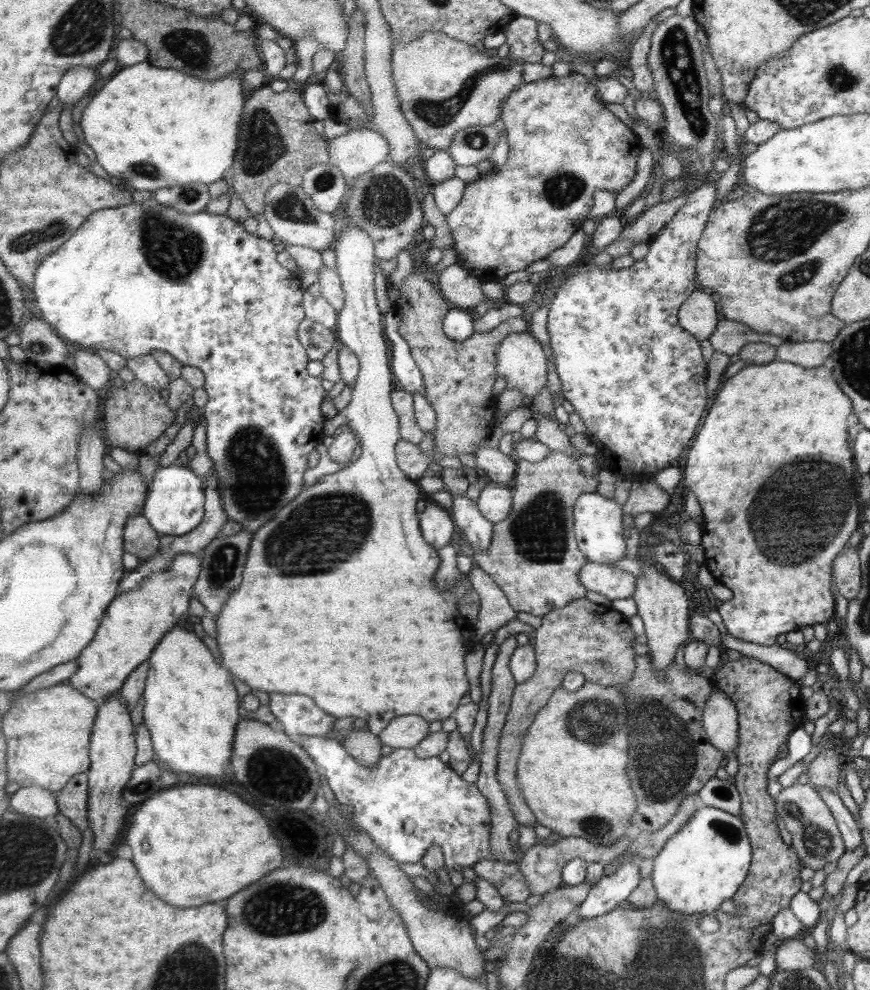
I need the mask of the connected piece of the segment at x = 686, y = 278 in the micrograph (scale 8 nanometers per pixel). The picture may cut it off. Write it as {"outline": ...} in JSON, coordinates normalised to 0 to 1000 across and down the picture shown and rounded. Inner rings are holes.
{"outline":[[[821,177],[821,182],[814,183],[806,189],[789,197],[786,206],[775,215],[772,221],[763,227],[759,235],[746,244],[746,252],[743,259],[731,265],[730,268],[722,271],[708,272],[701,268],[701,273],[690,273],[683,271],[676,275],[662,275],[660,279],[652,281],[648,287],[640,291],[638,301],[631,309],[629,319],[629,333],[632,339],[632,352],[637,357],[637,370],[641,377],[646,389],[646,400],[655,406],[661,416],[666,418],[668,424],[674,429],[674,436],[678,444],[685,452],[690,453],[692,459],[699,465],[706,465],[708,473],[706,475],[710,480],[721,482],[724,486],[746,484],[752,481],[759,474],[768,473],[779,468],[786,451],[791,451],[791,446],[795,444],[800,430],[805,426],[807,416],[811,414],[811,366],[807,360],[806,347],[795,337],[782,330],[779,313],[789,304],[789,301],[799,295],[803,290],[801,288],[801,278],[799,277],[799,266],[801,258],[802,242],[807,240],[807,234],[816,220],[816,214],[820,212],[821,203],[823,202],[823,185],[828,183],[826,177]]]}

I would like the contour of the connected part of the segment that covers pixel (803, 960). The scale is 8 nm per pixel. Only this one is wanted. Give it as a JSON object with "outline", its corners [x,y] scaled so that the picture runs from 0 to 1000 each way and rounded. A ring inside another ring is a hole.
{"outline":[[[916,946],[897,952],[890,967],[894,973],[894,980],[920,981],[943,975],[944,972],[940,972],[936,966],[938,962],[926,957],[921,946]]]}

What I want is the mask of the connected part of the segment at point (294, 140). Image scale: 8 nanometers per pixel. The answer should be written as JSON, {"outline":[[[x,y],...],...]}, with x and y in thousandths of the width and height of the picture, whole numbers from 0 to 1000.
{"outline":[[[305,85],[298,90],[289,90],[284,96],[278,123],[276,123],[276,135],[274,135],[274,152],[269,156],[269,166],[263,171],[262,184],[266,194],[274,196],[287,216],[299,218],[303,214],[303,198],[315,186],[326,184],[333,188],[346,188],[349,174],[362,166],[379,165],[379,157],[377,157],[372,136],[368,136],[361,129],[360,125],[363,121],[356,117],[345,92],[329,90],[320,94]]]}

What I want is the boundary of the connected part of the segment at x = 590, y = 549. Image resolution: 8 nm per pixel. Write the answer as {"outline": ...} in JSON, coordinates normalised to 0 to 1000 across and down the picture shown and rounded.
{"outline":[[[686,497],[667,499],[660,510],[659,523],[663,552],[676,567],[700,571],[720,564],[716,540],[720,534],[715,530],[716,517],[713,509]]]}

